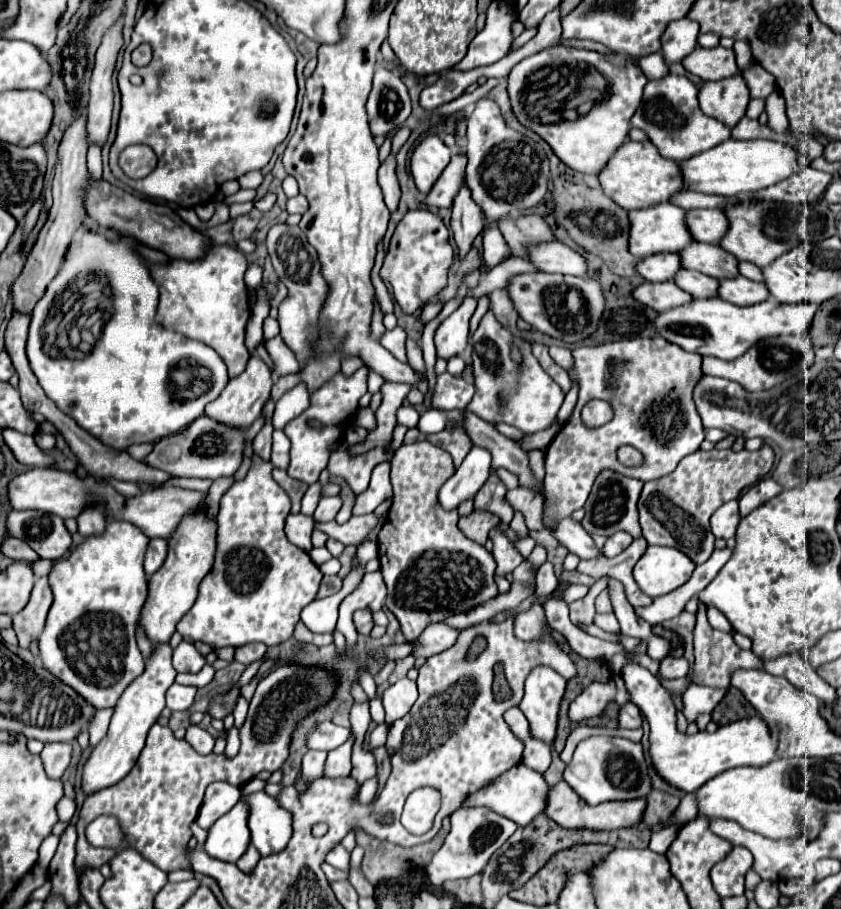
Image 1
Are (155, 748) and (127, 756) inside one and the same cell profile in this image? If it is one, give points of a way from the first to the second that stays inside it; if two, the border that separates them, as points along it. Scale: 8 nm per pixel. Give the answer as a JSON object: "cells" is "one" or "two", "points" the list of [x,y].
{"cells":"two","points":[[88,795],[113,786],[113,784],[117,784],[117,782],[127,777],[127,774],[137,765],[137,760],[145,747],[149,730],[158,723]]}

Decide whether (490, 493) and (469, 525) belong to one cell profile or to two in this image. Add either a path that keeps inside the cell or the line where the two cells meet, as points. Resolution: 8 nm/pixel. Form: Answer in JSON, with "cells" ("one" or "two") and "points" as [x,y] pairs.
{"cells":"two","points":[[475,509],[492,512],[493,514],[499,516],[499,518],[502,521]]}

